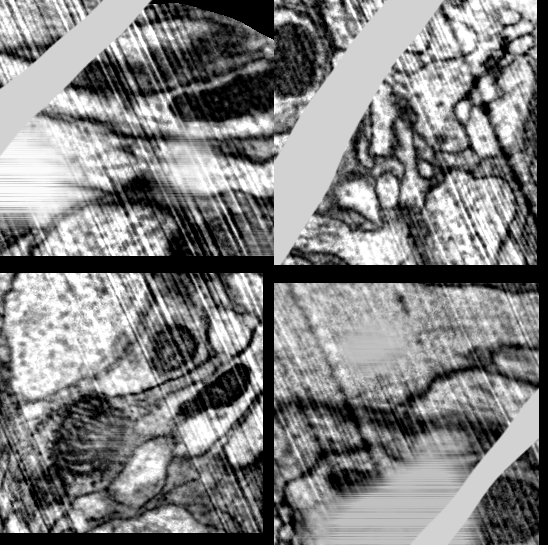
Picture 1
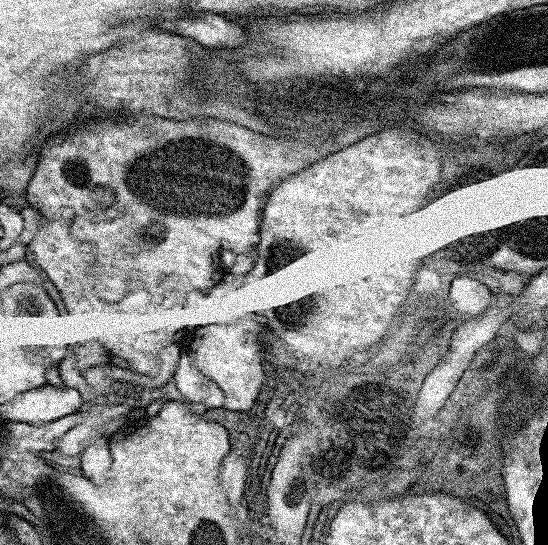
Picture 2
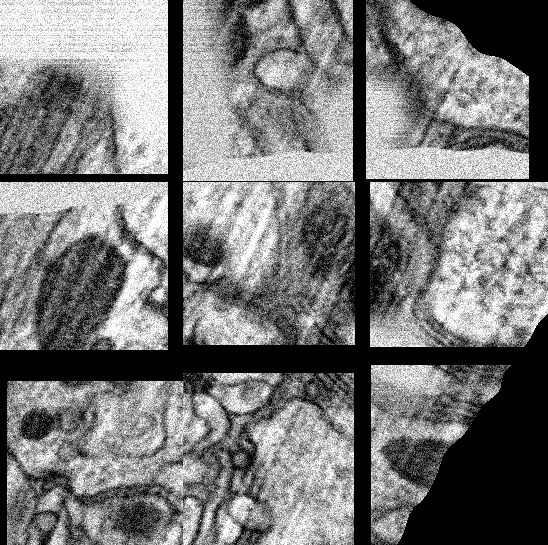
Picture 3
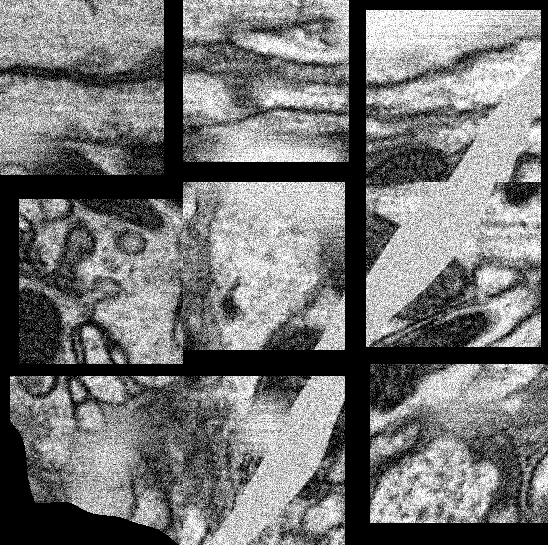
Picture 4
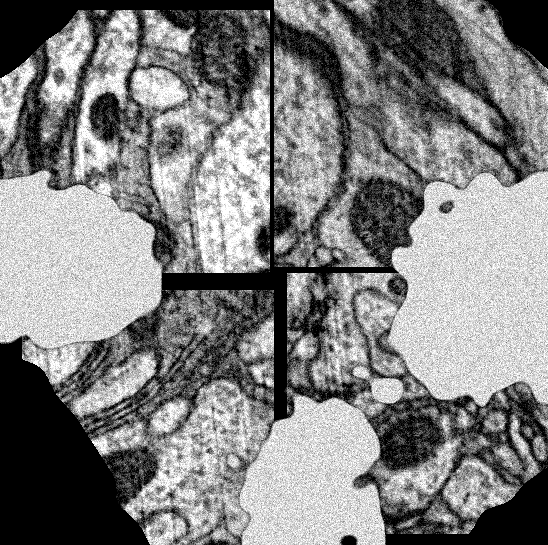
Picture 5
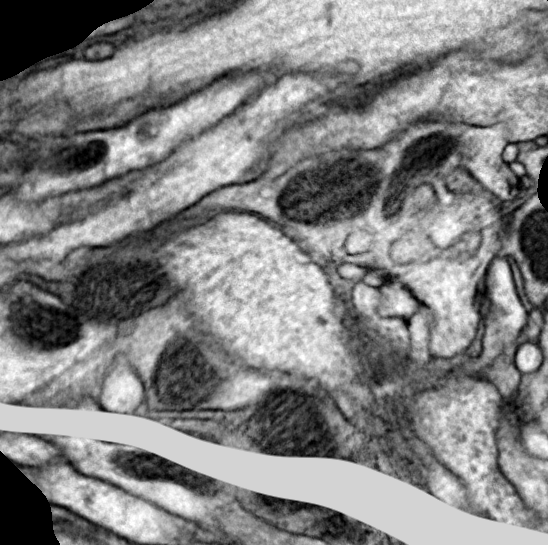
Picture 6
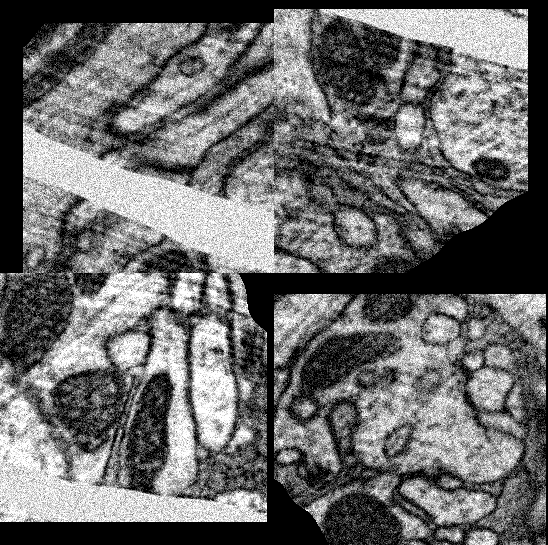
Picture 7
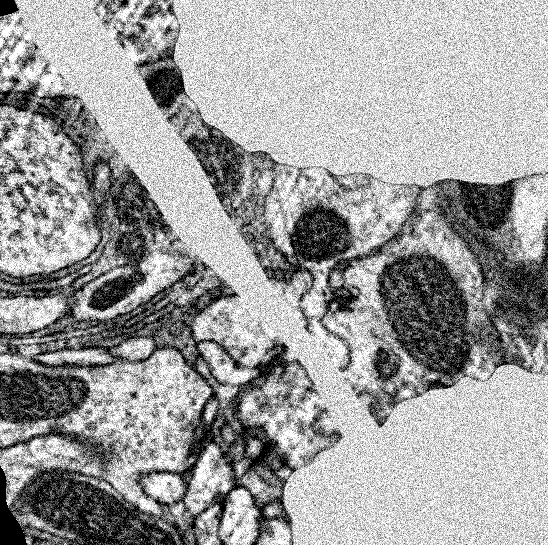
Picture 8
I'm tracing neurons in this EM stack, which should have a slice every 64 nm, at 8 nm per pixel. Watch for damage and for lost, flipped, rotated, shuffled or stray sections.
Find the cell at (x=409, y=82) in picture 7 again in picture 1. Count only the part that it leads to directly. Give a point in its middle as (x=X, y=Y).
(x=142, y=477)

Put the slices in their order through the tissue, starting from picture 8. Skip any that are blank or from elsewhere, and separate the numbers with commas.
8, 2, 3, 5, 1, 6, 7, 4

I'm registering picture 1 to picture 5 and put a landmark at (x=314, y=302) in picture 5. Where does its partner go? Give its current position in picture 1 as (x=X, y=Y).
(x=494, y=80)

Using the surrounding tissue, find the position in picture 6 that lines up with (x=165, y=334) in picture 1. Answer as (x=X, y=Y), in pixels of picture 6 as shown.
(x=183, y=356)

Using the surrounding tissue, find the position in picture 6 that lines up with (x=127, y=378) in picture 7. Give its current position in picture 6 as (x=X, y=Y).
(x=151, y=404)

